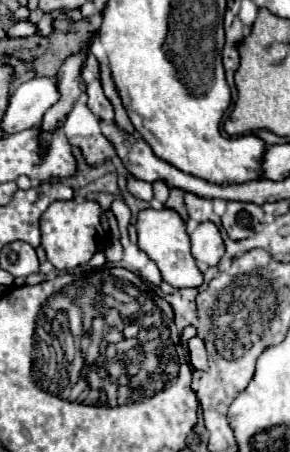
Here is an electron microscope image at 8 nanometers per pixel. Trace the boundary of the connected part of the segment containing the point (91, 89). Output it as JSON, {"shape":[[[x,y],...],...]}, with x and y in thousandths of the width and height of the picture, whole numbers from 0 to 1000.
{"shape":[[[321,177],[293,186],[293,208],[300,208],[300,239],[321,248],[321,257],[355,270],[390,270],[390,239],[348,199],[348,181]]]}

